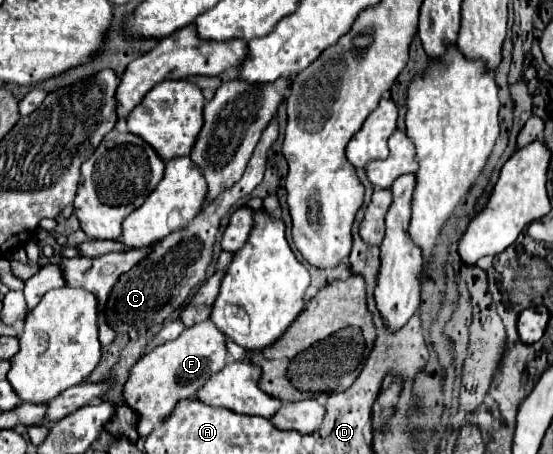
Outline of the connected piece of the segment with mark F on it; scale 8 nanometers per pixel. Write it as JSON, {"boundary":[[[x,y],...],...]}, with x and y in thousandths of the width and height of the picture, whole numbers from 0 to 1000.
{"boundary":[[[380,705],[351,714],[336,722],[318,749],[297,753],[264,775],[242,802],[242,811],[235,815],[235,833],[224,846],[228,890],[253,912],[250,956],[264,965],[278,938],[307,916],[325,881],[347,877],[383,824],[401,815],[401,806],[409,802],[409,780],[409,740]]]}

